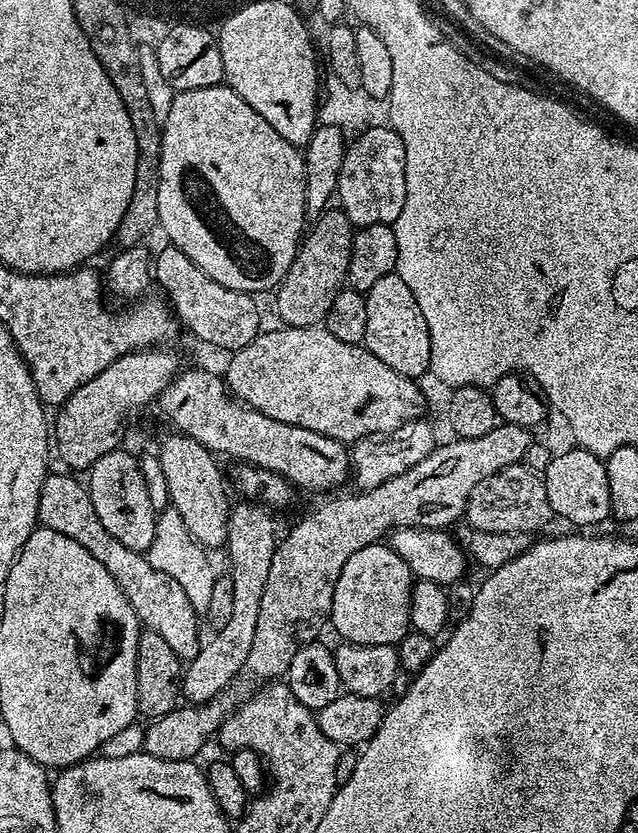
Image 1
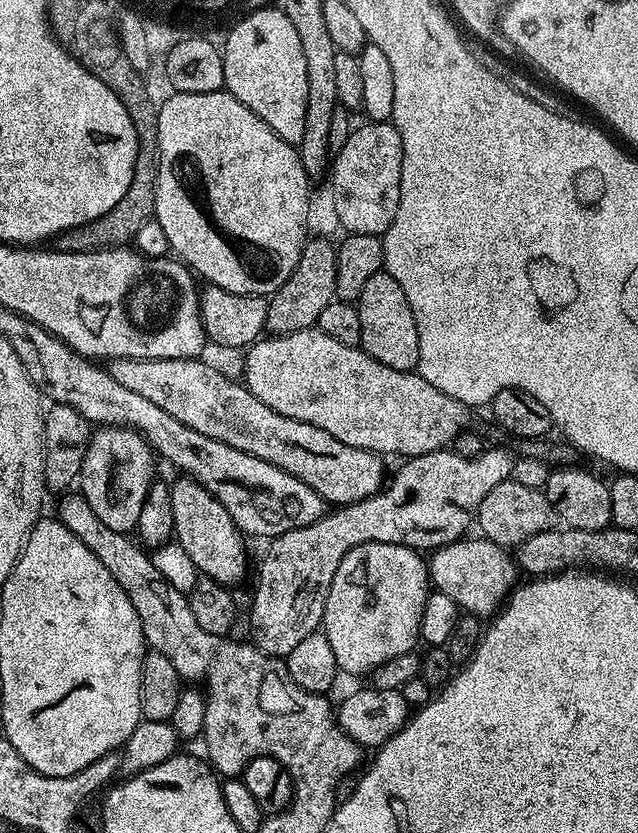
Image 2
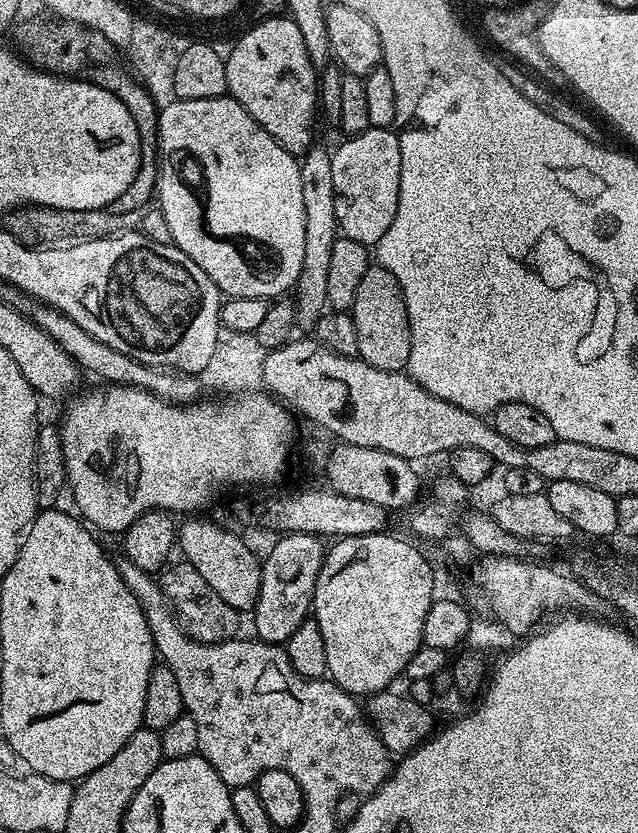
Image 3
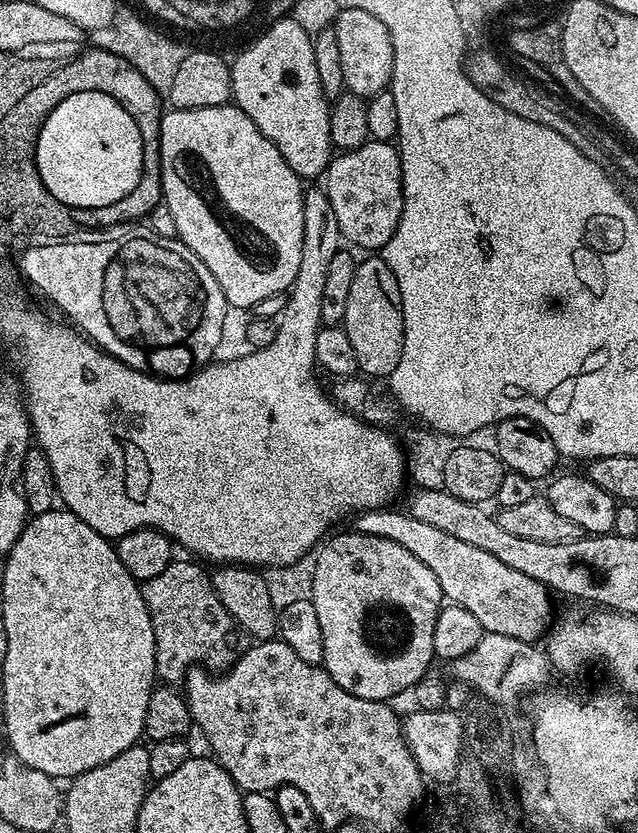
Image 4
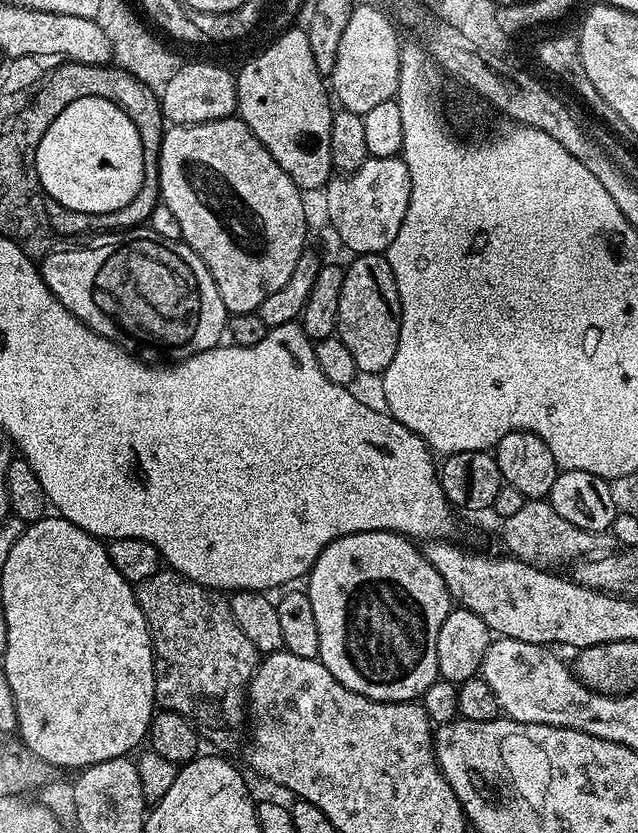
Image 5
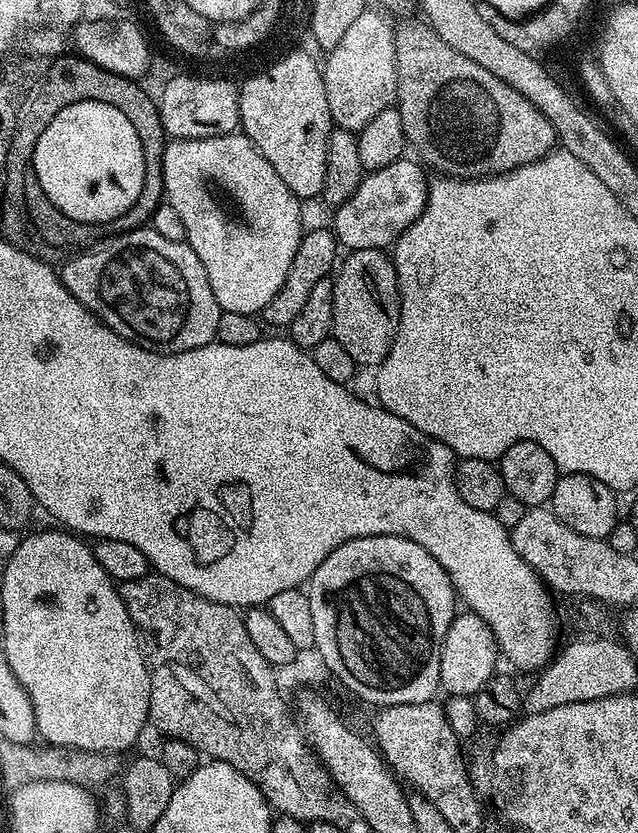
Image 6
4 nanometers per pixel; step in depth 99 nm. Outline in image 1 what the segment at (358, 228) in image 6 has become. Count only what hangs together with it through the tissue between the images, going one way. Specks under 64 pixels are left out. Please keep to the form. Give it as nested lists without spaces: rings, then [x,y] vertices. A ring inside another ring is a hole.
[[[392,127],[368,128],[349,143],[346,158],[342,158],[342,174],[338,174],[336,196],[339,211],[344,212],[356,228],[396,223],[398,214],[402,214],[402,205],[406,203],[406,150],[402,138],[398,138]]]

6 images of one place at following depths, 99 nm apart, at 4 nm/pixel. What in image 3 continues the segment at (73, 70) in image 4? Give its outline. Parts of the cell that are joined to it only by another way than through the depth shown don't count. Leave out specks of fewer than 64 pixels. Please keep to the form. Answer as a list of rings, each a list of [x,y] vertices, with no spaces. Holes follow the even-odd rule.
[[[109,62],[93,67],[90,72],[90,79],[93,84],[102,86],[106,90],[110,90],[110,86],[112,86],[114,95],[123,102],[126,110],[130,110],[130,114],[138,126],[138,134],[140,135],[140,169],[134,178],[134,182],[130,182],[128,189],[122,194],[118,194],[118,198],[110,206],[113,212],[131,212],[136,214],[145,206],[151,205],[158,192],[160,108],[157,107],[154,98],[151,97],[144,84],[131,71],[128,71],[129,73],[123,72],[122,69],[115,68],[114,65],[115,63]]]

